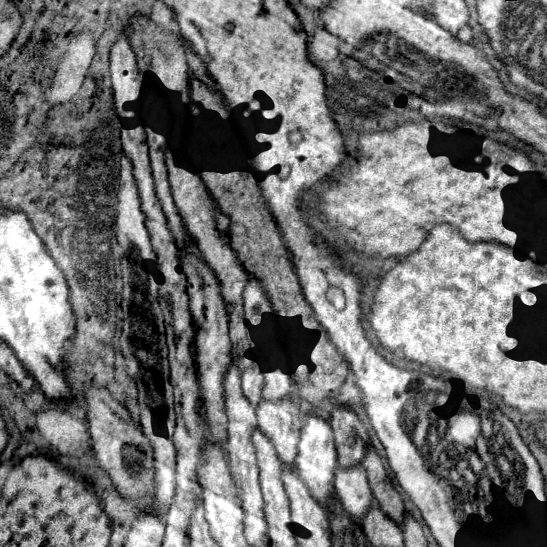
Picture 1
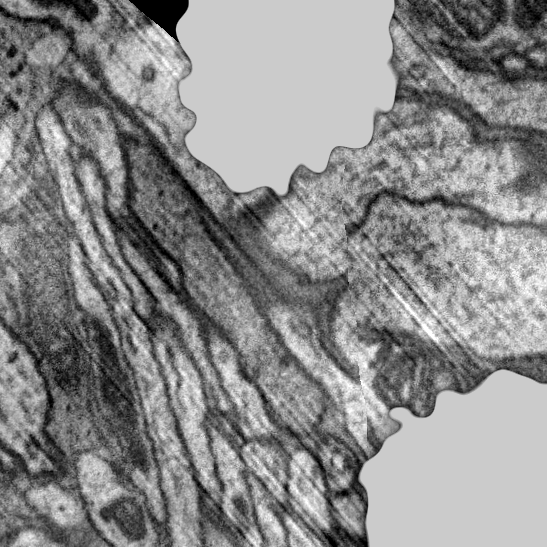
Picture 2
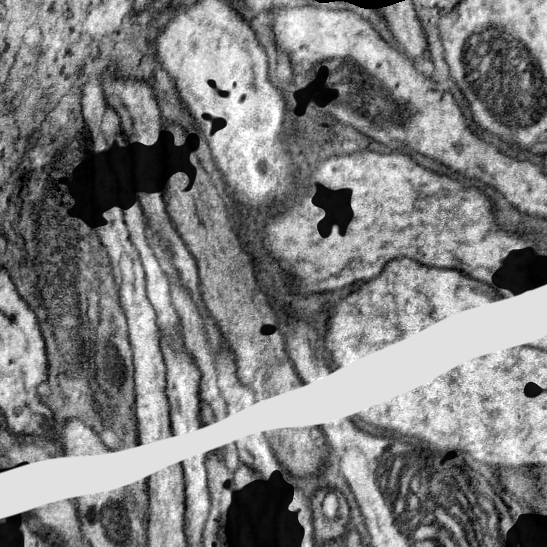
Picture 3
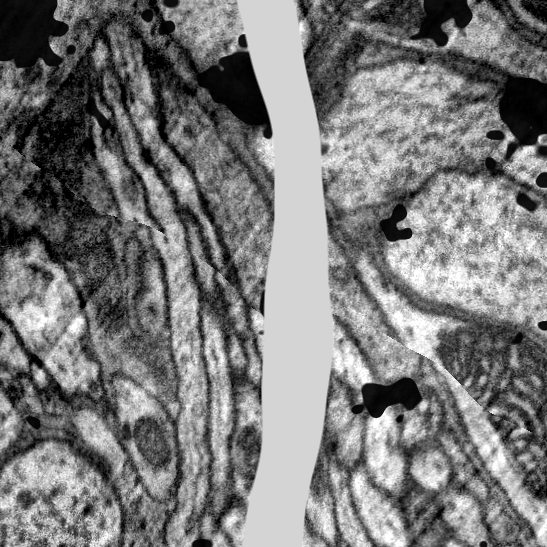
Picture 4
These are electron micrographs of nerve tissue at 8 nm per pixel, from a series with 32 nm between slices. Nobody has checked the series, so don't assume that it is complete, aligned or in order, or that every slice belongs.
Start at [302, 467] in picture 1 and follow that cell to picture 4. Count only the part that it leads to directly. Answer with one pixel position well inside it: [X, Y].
[386, 461]

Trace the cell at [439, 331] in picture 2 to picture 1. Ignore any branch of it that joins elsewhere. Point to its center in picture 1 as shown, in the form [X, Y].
[482, 312]

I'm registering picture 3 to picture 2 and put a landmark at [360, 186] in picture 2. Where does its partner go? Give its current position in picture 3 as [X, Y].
[381, 245]

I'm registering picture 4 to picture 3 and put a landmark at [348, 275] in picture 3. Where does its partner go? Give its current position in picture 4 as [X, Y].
[396, 189]

